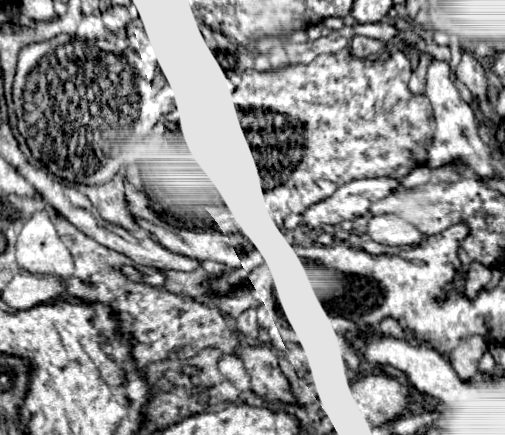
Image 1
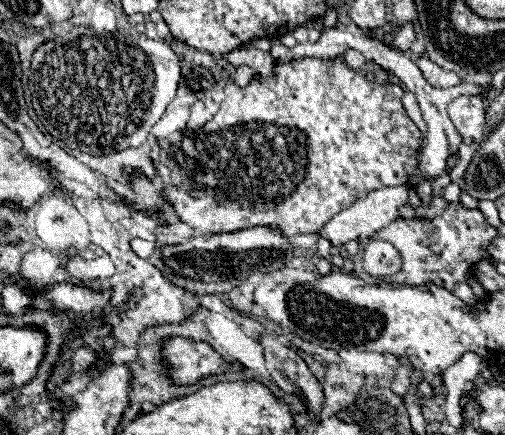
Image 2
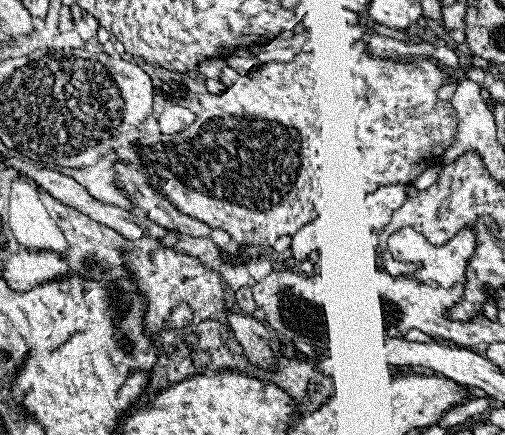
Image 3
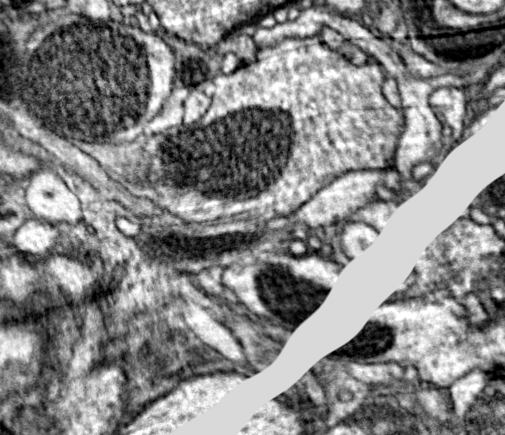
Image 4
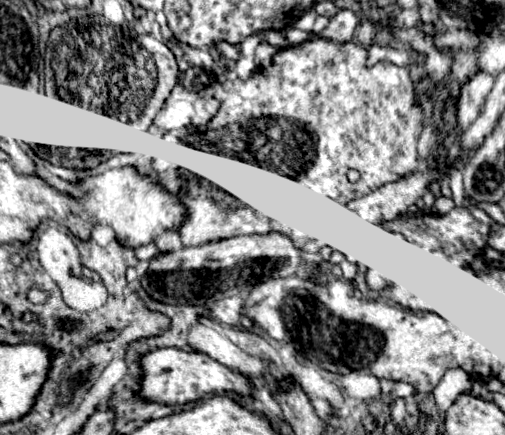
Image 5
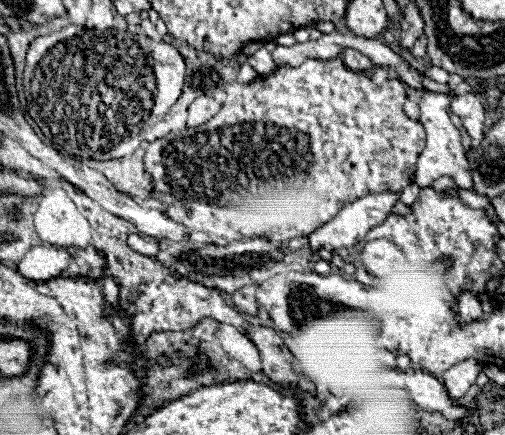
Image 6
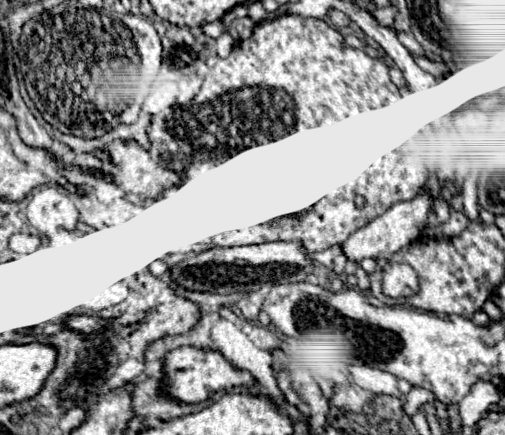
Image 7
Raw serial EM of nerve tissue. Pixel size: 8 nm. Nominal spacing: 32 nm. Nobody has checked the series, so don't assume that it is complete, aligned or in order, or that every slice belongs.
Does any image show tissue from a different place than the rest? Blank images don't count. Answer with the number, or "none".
none

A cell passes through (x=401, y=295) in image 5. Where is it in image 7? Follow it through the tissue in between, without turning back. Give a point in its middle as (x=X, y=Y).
(x=458, y=279)

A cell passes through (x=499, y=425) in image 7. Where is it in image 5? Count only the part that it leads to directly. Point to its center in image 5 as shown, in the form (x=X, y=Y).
(x=480, y=429)

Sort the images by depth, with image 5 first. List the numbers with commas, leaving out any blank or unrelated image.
5, 7, 2, 4, 6, 1, 3

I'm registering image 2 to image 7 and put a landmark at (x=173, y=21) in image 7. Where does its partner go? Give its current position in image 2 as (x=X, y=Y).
(x=191, y=44)

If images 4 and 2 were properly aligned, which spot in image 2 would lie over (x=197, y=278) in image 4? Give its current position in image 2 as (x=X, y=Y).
(x=230, y=297)

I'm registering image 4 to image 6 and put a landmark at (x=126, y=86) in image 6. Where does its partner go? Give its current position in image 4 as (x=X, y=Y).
(x=121, y=77)

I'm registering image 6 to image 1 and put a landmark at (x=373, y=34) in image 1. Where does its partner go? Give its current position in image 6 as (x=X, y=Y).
(x=367, y=51)

